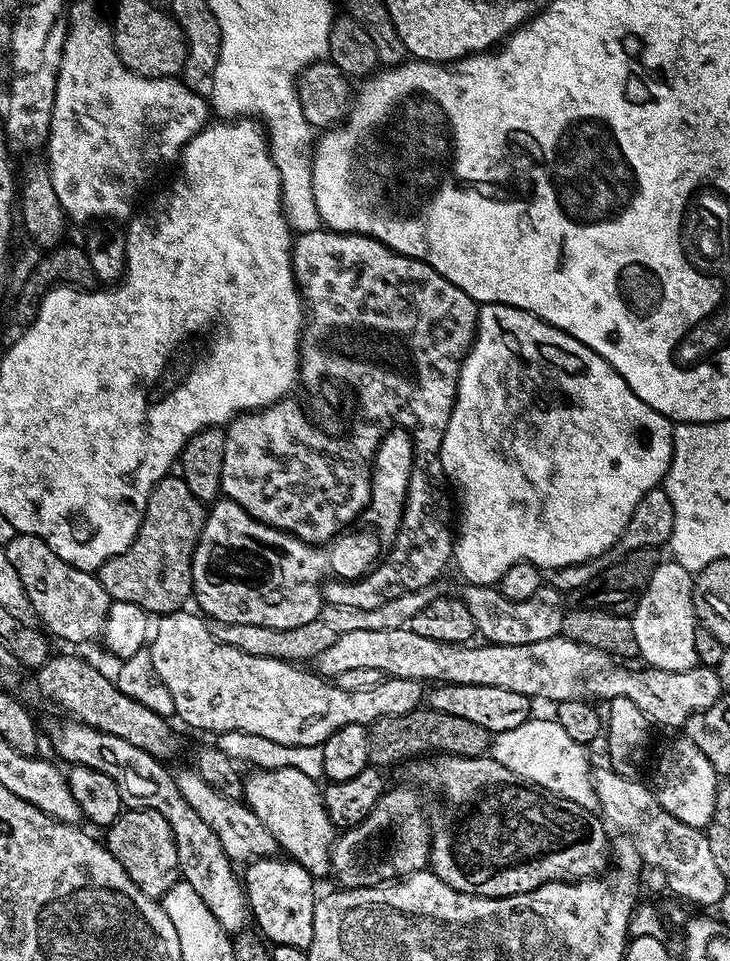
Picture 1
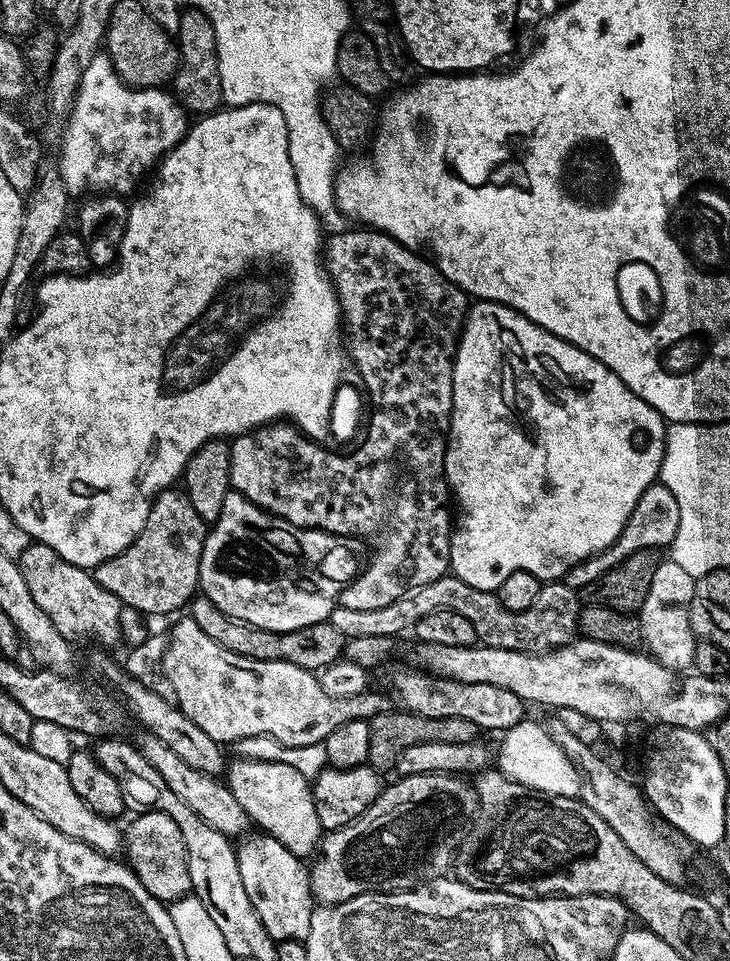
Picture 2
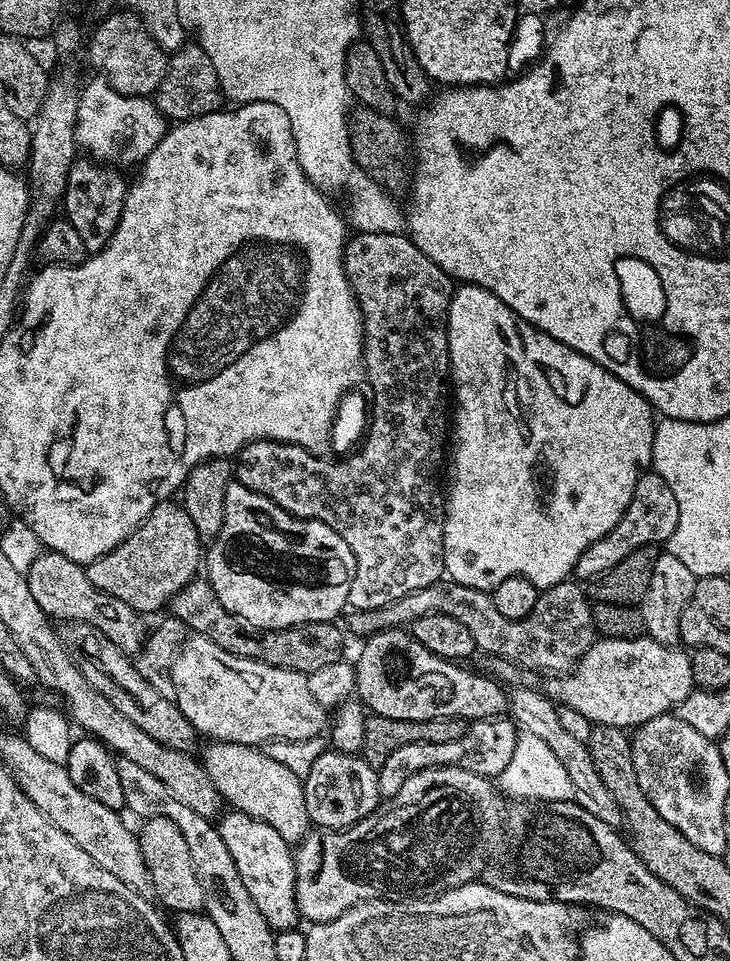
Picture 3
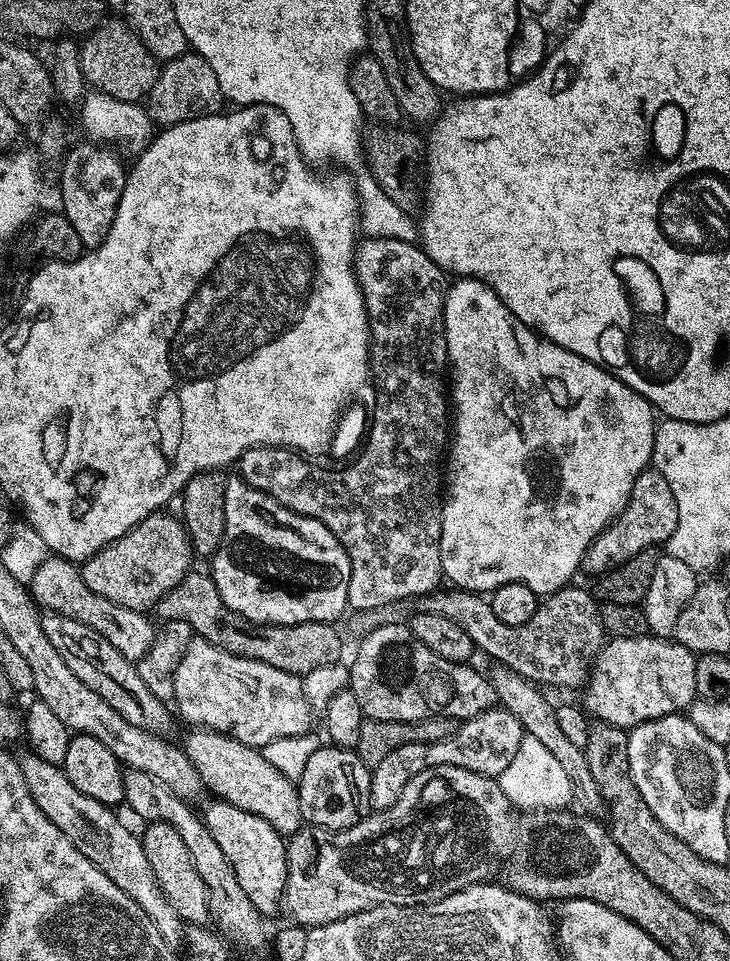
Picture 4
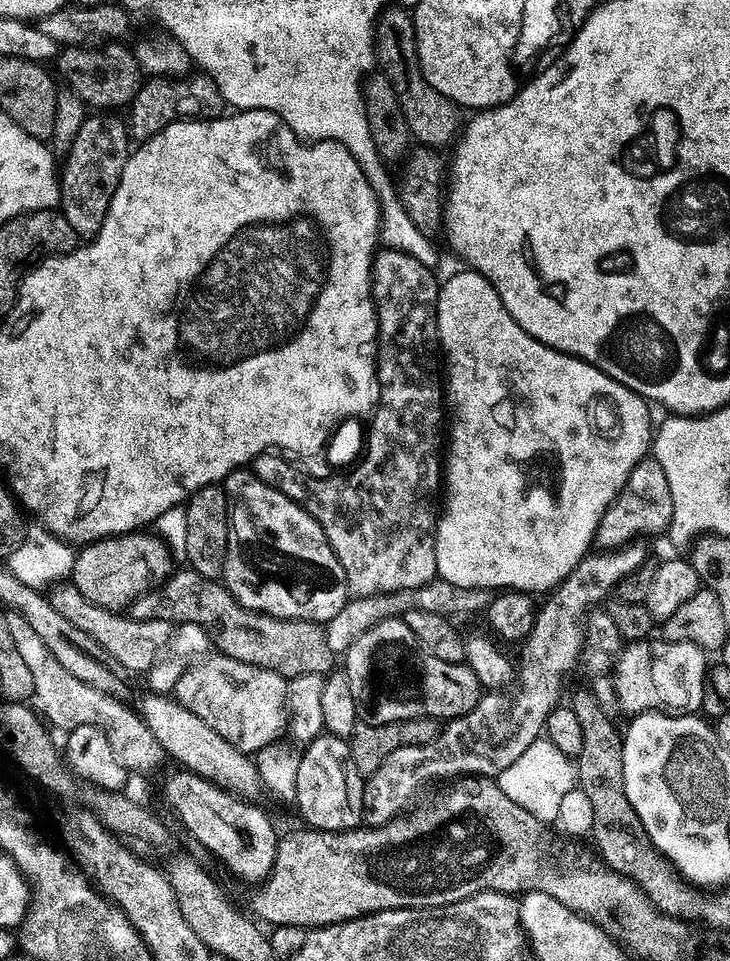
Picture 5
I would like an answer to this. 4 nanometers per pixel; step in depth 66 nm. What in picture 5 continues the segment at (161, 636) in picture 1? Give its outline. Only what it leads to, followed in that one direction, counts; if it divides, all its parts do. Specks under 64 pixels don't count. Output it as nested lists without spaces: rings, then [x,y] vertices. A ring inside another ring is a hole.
[[[209,655],[191,664],[178,678],[174,698],[190,714],[198,714],[238,750],[254,754],[262,746],[281,739],[280,731],[290,724],[288,708],[289,681],[265,668],[255,668],[229,656]]]

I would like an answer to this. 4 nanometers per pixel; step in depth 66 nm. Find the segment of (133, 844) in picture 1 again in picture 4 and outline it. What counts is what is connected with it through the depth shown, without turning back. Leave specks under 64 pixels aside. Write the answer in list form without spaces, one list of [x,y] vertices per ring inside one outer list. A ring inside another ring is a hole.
[[[159,822],[149,823],[145,828],[148,829],[142,832],[140,836],[142,850],[146,850],[146,858],[150,862],[150,870],[154,870],[154,878],[158,878],[158,886],[162,890],[162,894],[166,894],[170,906],[174,906],[174,910],[180,915],[180,919],[185,925],[207,925],[210,920],[210,911],[206,886],[198,874],[198,870],[194,870],[194,861],[190,858],[190,850],[186,850],[186,845],[182,843],[182,837],[178,835],[178,830],[174,830],[174,826]]]

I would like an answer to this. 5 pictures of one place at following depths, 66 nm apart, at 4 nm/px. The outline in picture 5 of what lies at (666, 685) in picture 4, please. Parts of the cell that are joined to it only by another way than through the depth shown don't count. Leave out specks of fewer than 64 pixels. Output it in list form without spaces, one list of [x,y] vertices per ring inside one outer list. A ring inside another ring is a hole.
[[[662,638],[627,643],[617,656],[613,667],[616,676],[616,698],[628,716],[646,711],[668,715],[697,713],[704,701],[707,655],[693,643],[670,643]]]

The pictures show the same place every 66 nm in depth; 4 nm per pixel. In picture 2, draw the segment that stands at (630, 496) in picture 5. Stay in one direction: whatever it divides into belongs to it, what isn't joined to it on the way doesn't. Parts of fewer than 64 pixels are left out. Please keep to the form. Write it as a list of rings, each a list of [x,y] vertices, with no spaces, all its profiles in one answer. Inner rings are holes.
[[[654,483],[646,490],[642,490],[642,498],[638,498],[638,506],[634,514],[630,514],[622,534],[618,534],[616,541],[606,550],[599,552],[597,556],[591,556],[575,564],[567,574],[566,583],[574,589],[582,590],[590,586],[594,578],[606,574],[606,570],[618,566],[622,558],[630,558],[630,554],[638,550],[643,548],[667,549],[674,542],[674,534],[678,534],[678,501],[675,500],[674,494],[670,494],[665,484]]]

